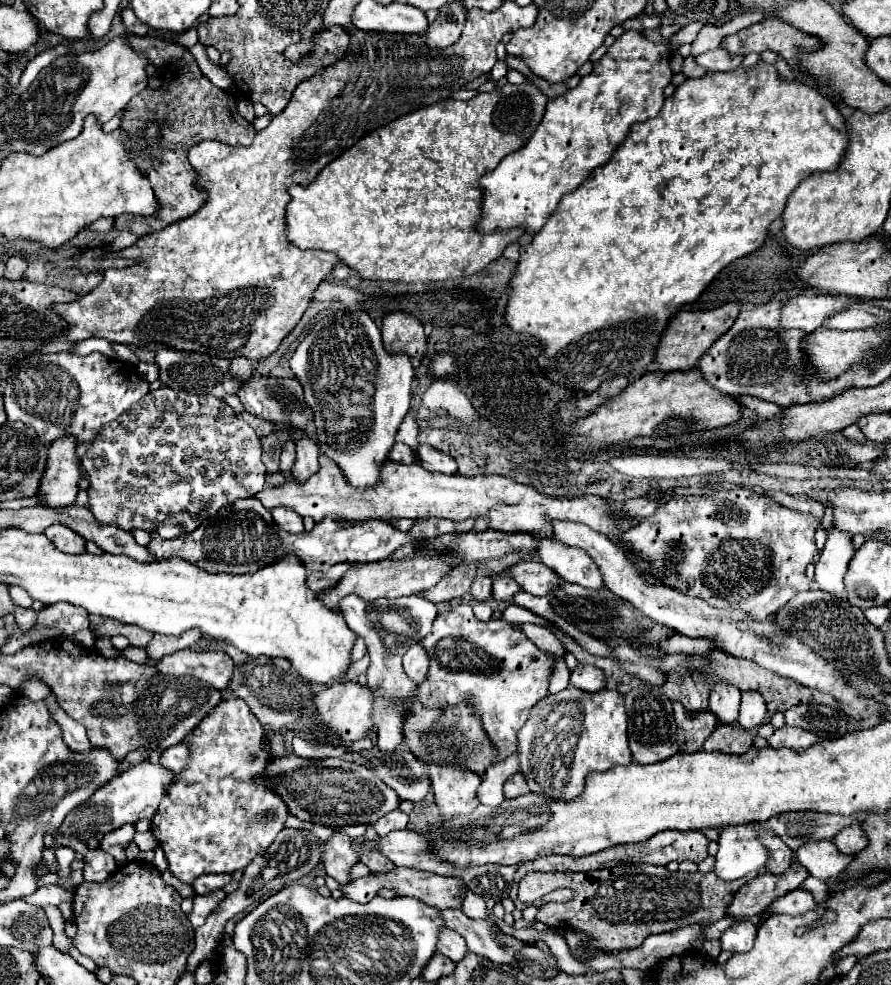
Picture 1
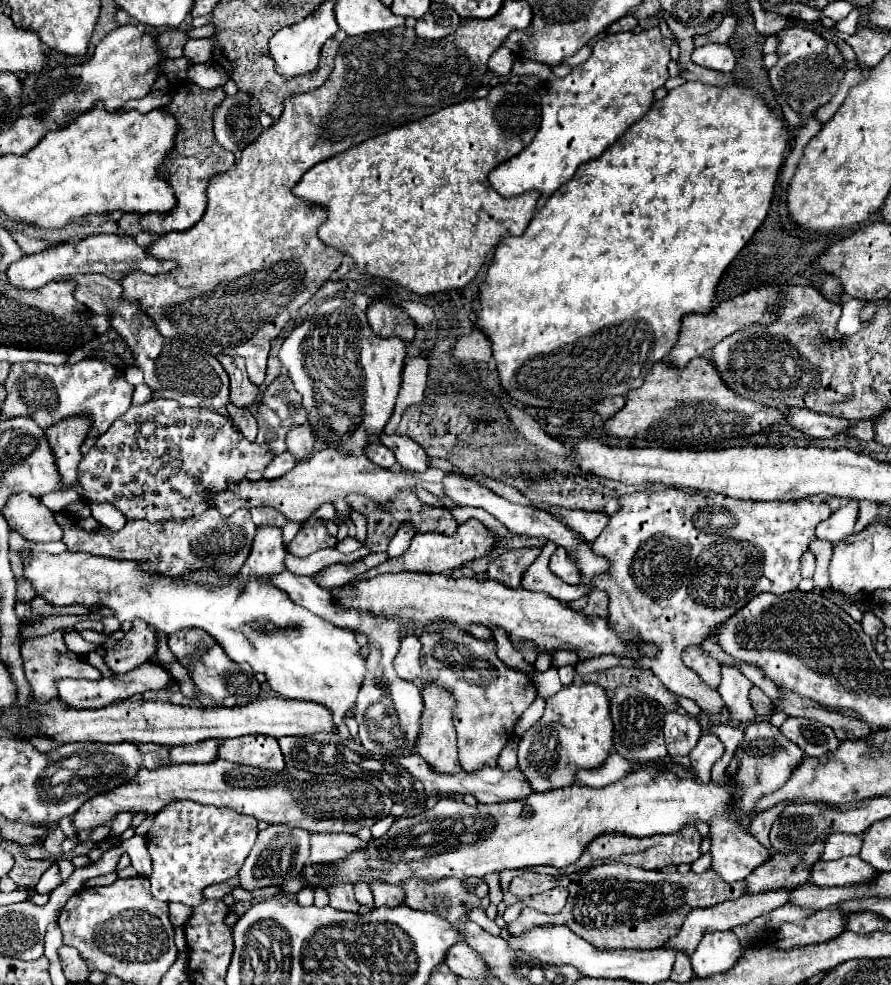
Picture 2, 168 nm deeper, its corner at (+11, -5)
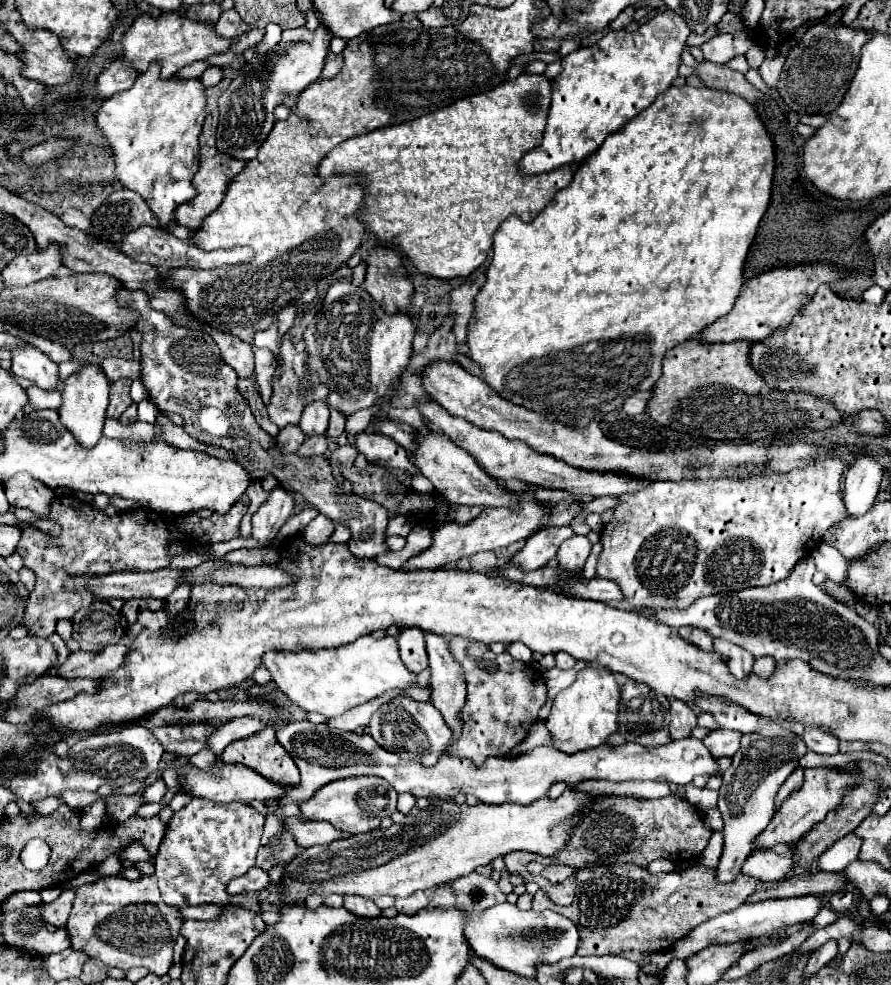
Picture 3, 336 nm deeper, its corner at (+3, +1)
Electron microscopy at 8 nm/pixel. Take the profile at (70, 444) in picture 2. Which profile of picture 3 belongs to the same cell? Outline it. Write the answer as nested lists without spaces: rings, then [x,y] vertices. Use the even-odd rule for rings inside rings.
[[[87,364],[77,374],[71,374],[65,380],[63,402],[59,406],[59,420],[79,440],[81,446],[91,448],[103,436],[101,432],[103,432],[105,412],[107,412],[107,404],[109,404],[107,398],[109,398],[109,380],[97,364]]]

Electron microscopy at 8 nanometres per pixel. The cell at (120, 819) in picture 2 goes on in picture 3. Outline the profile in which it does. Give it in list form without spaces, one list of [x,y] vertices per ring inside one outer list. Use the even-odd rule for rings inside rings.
[[[159,778],[155,784],[151,784],[151,786],[143,792],[143,800],[145,800],[145,804],[149,804],[149,802],[161,802],[161,798],[165,796],[165,792],[167,792],[167,786],[165,786],[165,782]]]

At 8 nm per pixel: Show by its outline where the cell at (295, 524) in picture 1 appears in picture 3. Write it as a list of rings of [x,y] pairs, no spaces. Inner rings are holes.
[[[253,484],[253,488],[249,488],[247,490],[247,496],[249,496],[249,500],[251,500],[251,504],[249,504],[249,512],[253,514],[267,498],[269,498],[269,492],[261,486],[261,484]]]

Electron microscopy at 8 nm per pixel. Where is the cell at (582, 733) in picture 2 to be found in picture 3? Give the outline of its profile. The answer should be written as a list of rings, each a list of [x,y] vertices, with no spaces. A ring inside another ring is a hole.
[[[583,668],[577,680],[561,690],[551,706],[547,718],[547,730],[551,734],[549,746],[565,754],[575,754],[579,750],[603,746],[613,732],[617,732],[617,710],[619,710],[619,686],[609,670],[603,668]]]

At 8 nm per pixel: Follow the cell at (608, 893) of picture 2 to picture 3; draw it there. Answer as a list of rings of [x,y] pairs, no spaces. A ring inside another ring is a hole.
[[[531,862],[531,864],[527,864],[527,870],[533,876],[543,876],[551,882],[563,882],[569,874],[577,878],[577,896],[575,896],[571,906],[557,908],[543,892],[536,892],[533,895],[533,908],[535,910],[551,908],[551,910],[571,918],[571,922],[575,922],[575,926],[579,930],[579,936],[581,936],[581,944],[579,944],[579,950],[577,950],[579,956],[619,954],[621,958],[627,958],[627,960],[633,960],[633,962],[639,962],[649,952],[669,948],[675,940],[683,938],[697,924],[705,922],[709,918],[715,918],[717,914],[735,910],[739,904],[745,902],[747,896],[751,896],[757,890],[757,884],[759,884],[757,878],[747,878],[745,874],[737,874],[735,880],[727,882],[727,884],[715,882],[715,868],[707,868],[703,864],[695,864],[687,870],[667,872],[667,874],[651,874],[647,868],[641,868],[641,866],[635,866],[635,864],[591,866],[591,868],[575,870],[571,866],[543,866],[543,864]]]

